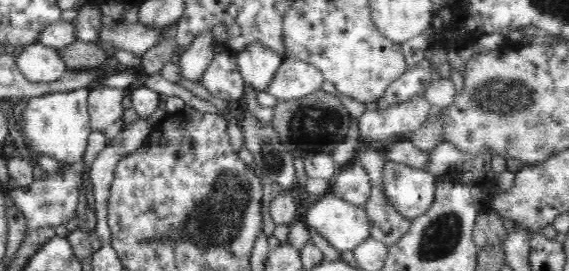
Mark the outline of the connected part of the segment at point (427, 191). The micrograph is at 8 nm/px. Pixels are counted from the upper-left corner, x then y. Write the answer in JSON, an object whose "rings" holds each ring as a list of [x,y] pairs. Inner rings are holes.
{"rings":[[[387,158],[380,169],[378,191],[394,214],[412,224],[429,212],[437,191],[434,175]]]}

